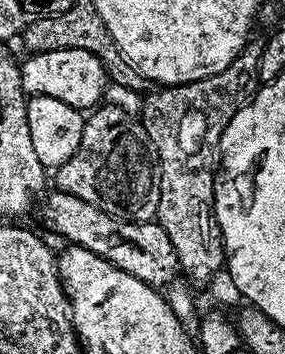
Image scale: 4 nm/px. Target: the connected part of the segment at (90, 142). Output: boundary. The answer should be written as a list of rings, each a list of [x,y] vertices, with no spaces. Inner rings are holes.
[[[109,102],[95,107],[85,117],[82,126],[80,146],[68,162],[64,162],[53,173],[52,180],[56,183],[57,191],[73,192],[89,198],[92,206],[104,210],[117,220],[133,220],[135,222],[150,222],[158,215],[160,206],[160,174],[162,167],[158,164],[158,151],[154,149],[152,138],[144,130],[141,119],[134,120],[125,108],[117,108]]]

